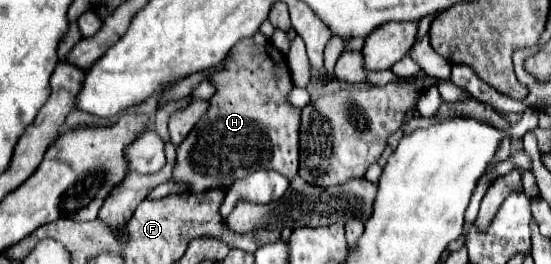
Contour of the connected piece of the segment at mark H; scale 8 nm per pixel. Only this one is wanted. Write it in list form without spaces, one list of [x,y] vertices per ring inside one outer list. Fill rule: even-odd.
[[[256,32],[252,38],[238,42],[230,50],[222,70],[212,72],[206,80],[216,88],[216,92],[208,100],[210,106],[204,116],[198,120],[186,140],[176,146],[178,162],[170,180],[186,184],[192,194],[198,194],[210,188],[226,188],[236,178],[244,178],[256,168],[272,168],[288,178],[294,178],[298,174],[298,136],[302,112],[288,102],[288,94],[294,88],[294,82],[284,54],[270,42],[270,38],[266,38],[262,32]]]

